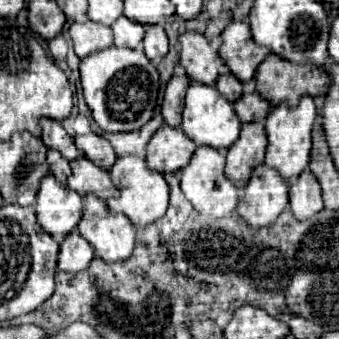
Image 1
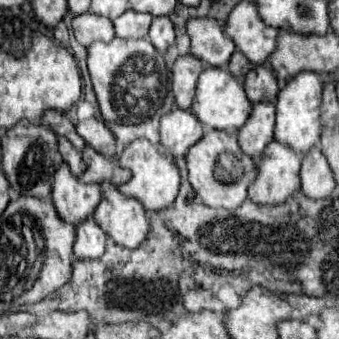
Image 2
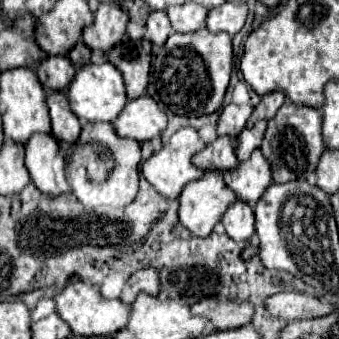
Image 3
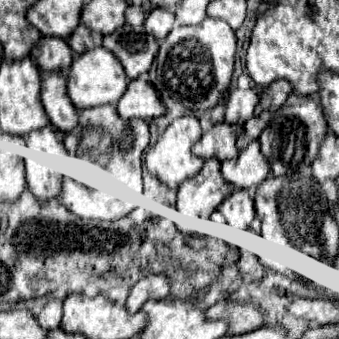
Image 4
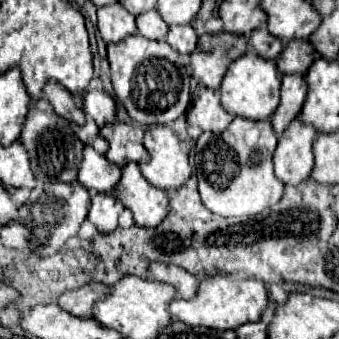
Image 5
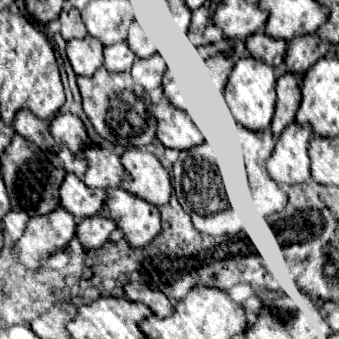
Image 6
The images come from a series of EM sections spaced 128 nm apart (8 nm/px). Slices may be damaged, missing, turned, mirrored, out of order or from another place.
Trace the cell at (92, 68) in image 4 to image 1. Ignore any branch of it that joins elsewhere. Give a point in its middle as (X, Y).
(208, 120)

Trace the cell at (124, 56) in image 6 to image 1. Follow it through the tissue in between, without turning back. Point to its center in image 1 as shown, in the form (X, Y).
(128, 33)

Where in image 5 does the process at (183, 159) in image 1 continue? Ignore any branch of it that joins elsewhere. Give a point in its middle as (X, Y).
(206, 112)

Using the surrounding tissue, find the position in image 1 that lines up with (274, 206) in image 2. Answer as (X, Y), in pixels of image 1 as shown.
(264, 222)

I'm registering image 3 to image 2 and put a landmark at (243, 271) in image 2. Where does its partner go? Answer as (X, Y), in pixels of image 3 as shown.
(89, 265)

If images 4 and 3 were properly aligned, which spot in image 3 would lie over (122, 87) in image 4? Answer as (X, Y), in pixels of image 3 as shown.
(117, 102)

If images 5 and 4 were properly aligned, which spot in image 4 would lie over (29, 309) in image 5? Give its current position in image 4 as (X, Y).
(306, 318)

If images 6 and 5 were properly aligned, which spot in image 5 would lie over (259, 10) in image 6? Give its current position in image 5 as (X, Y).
(265, 3)

